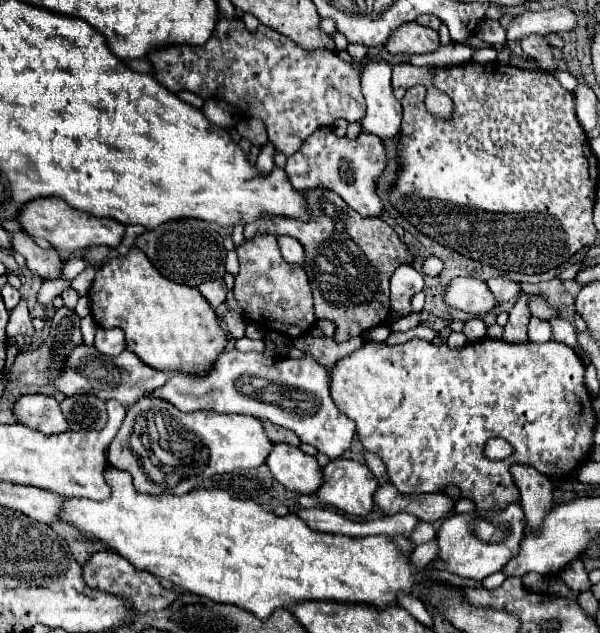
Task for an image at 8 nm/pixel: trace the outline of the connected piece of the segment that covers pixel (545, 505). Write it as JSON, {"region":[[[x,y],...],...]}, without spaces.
{"region":[[[514,464],[510,474],[518,486],[520,506],[528,518],[528,526],[536,530],[544,520],[542,516],[552,508],[552,482],[528,464]]]}

